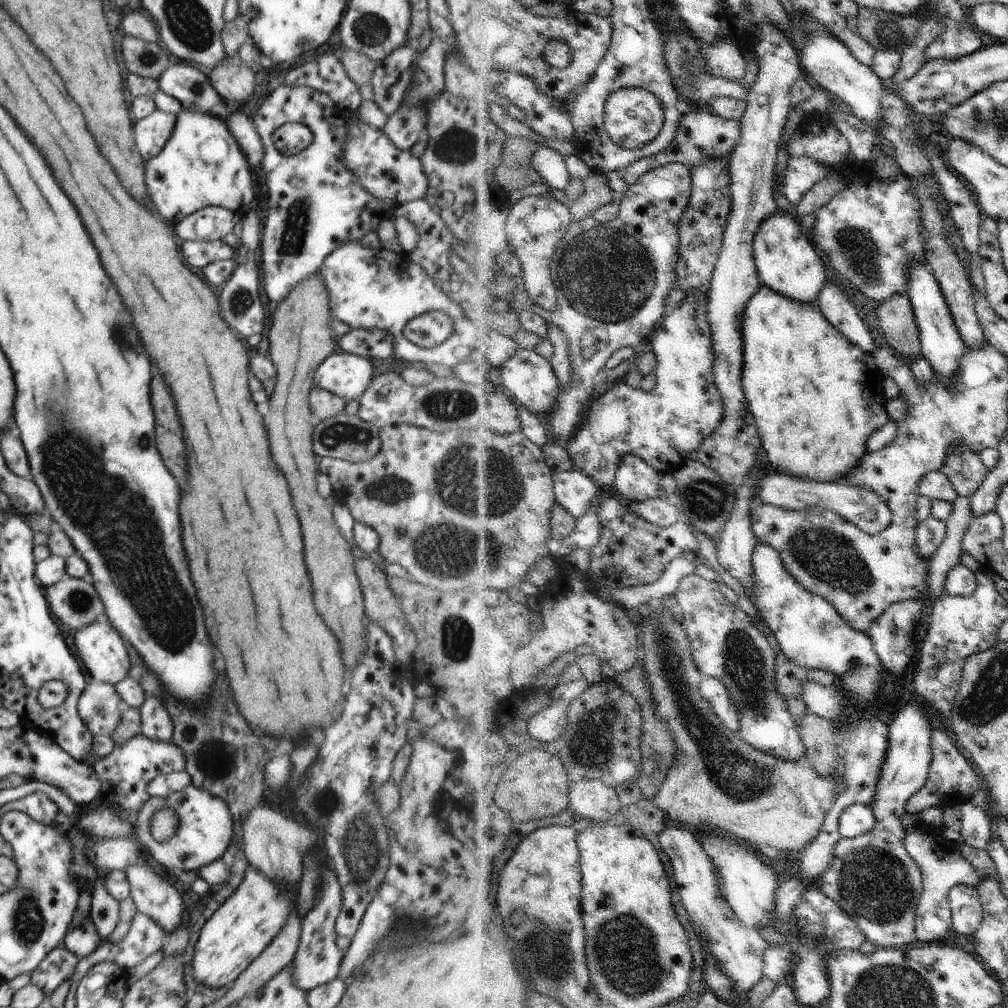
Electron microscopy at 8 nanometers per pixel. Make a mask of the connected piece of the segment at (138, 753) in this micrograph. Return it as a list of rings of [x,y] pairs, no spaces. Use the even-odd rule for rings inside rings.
[[[138,735],[124,744],[115,744],[114,750],[104,758],[96,760],[96,764],[91,768],[94,768],[101,782],[97,802],[116,806],[120,810],[120,815],[133,817],[142,810],[144,802],[150,797],[147,786],[153,778],[184,770],[184,754],[178,746],[170,742]]]

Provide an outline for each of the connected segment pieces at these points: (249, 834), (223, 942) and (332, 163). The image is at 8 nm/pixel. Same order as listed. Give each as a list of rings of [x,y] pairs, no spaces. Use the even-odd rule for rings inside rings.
[[[258,806],[248,814],[244,822],[244,846],[242,848],[244,848],[244,854],[250,866],[260,870],[266,878],[270,876],[280,886],[288,886],[298,896],[300,878],[302,878],[302,862],[304,862],[306,852],[316,840],[320,840],[318,830],[304,828],[296,824],[292,818],[282,816],[280,812],[274,814],[274,810],[268,806]]]
[[[248,868],[238,890],[202,926],[192,956],[192,976],[196,982],[210,988],[230,988],[250,962],[276,940],[276,934],[290,914],[290,906],[290,894],[282,894],[274,882]]]
[[[285,83],[274,87],[257,110],[253,123],[264,144],[262,170],[264,170],[266,186],[268,186],[268,202],[266,202],[268,210],[265,212],[264,232],[260,234],[262,248],[260,268],[264,276],[264,290],[273,303],[288,296],[288,292],[292,292],[296,284],[300,284],[302,280],[306,280],[308,276],[317,272],[326,257],[332,254],[337,246],[348,240],[360,243],[366,234],[377,232],[380,221],[394,217],[394,210],[397,208],[395,203],[374,198],[374,194],[370,194],[360,184],[360,178],[356,178],[356,174],[348,170],[348,166],[344,166],[342,162],[348,120],[352,118],[352,115],[352,112],[336,106],[332,99],[320,90],[310,87],[293,87]],[[292,122],[304,123],[308,126],[313,138],[302,152],[286,155],[276,150],[273,136],[280,125]]]

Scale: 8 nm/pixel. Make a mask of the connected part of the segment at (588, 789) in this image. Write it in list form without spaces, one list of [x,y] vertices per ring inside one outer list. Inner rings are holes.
[[[588,779],[572,783],[570,809],[594,821],[609,821],[625,807],[617,789],[604,781]]]

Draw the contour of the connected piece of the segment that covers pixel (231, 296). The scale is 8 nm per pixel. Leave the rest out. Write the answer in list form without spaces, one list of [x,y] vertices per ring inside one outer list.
[[[250,250],[236,264],[234,274],[224,282],[220,306],[222,316],[242,338],[260,334],[264,330],[264,308],[258,288],[259,274],[256,254]]]

